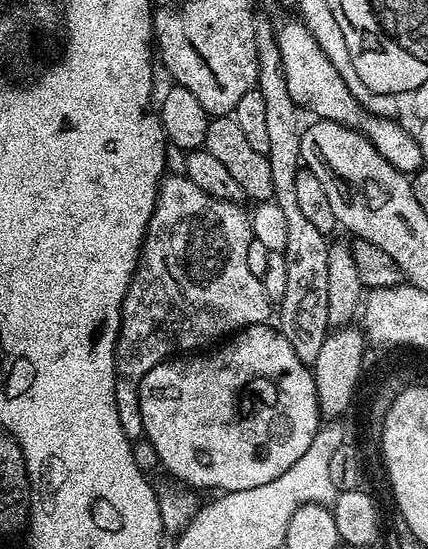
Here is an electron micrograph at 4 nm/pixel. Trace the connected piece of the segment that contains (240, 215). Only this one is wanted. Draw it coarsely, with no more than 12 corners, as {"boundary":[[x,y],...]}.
{"boundary":[[184,175],[157,186],[121,306],[115,407],[271,302],[249,213]]}

